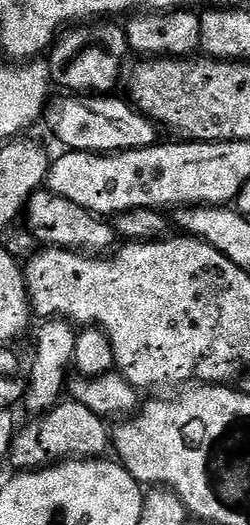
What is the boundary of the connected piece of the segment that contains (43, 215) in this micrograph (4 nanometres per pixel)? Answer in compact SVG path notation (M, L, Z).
M39 191L30 196L30 202L24 210L24 221L30 224L35 239L42 247L73 249L75 253L102 257L109 254L120 241L113 224L107 223L103 218L90 213L84 207L49 191Z

